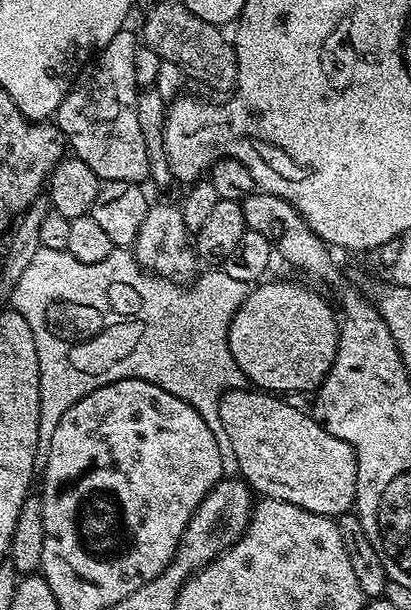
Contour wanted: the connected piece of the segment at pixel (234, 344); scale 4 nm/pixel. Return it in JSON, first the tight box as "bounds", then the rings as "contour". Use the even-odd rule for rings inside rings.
{"bounds":[229,281,339,396],"contour":[[[262,281],[250,289],[245,303],[238,308],[229,326],[229,347],[235,364],[254,387],[281,396],[293,396],[300,390],[316,391],[321,381],[329,375],[337,351],[339,318],[321,294],[297,282]]]}

